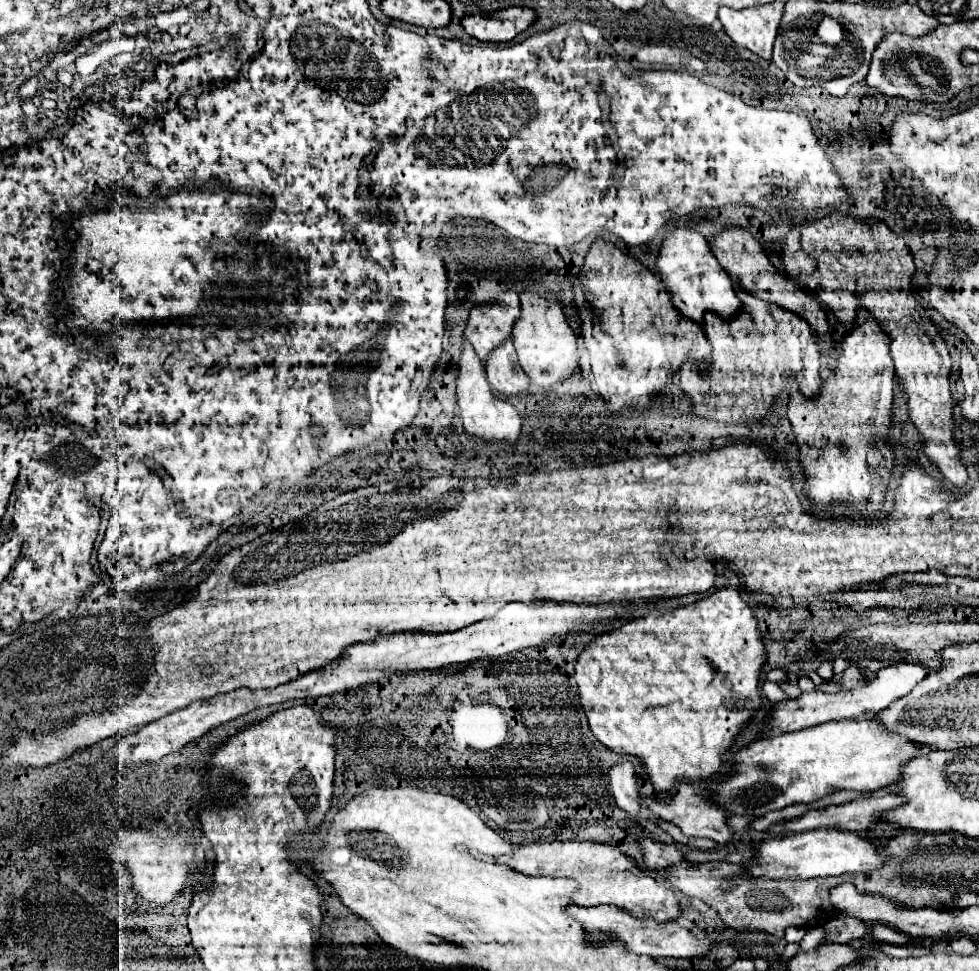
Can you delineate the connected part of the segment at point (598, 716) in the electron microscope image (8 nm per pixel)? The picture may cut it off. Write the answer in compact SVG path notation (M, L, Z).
M726 570L724 572L724 584L720 588L716 588L702 602L694 602L694 604L688 604L688 606L678 606L678 608L672 608L672 610L650 610L644 618L630 620L622 628L616 628L616 630L604 632L604 634L594 634L594 638L586 644L586 648L582 650L582 654L576 660L574 680L578 684L580 704L582 704L582 710L584 710L586 718L588 718L592 734L604 746L612 748L614 752L638 756L644 762L646 772L648 772L650 782L654 784L654 788L658 792L664 792L664 790L670 790L682 778L708 778L708 776L714 776L714 774L722 772L722 754L728 750L728 746L732 744L738 730L750 720L752 710L758 710L762 706L758 678L760 678L760 670L762 670L764 662L766 662L766 652L764 652L764 644L762 644L762 632L758 630L758 620L754 618L752 610L748 608L748 604L738 594L736 574Z

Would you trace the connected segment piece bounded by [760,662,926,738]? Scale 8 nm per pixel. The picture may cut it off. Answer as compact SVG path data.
M894 664L888 668L882 668L876 672L876 678L872 678L868 684L854 688L854 690L844 690L844 692L836 692L836 694L826 694L826 692L802 692L798 698L790 698L784 704L774 706L774 710L770 712L770 720L766 720L760 726L760 736L772 736L772 734L780 734L780 732L794 732L794 730L804 730L816 724L824 724L824 722L832 722L832 720L846 720L846 718L862 718L868 714L874 714L878 710L884 710L888 704L892 704L894 700L906 696L922 678L926 676L926 668L918 666L918 664Z

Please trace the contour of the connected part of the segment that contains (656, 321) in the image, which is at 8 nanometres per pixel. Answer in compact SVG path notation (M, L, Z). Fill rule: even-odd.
M598 238L586 252L582 272L576 274L572 284L576 316L582 322L582 338L592 356L592 376L596 392L608 402L610 410L616 412L624 406L648 404L652 394L664 392L672 374L680 370L682 364L692 364L704 368L710 364L710 342L702 326L686 318L674 304L672 292L666 288L660 276L654 276L638 260L624 254L612 242Z

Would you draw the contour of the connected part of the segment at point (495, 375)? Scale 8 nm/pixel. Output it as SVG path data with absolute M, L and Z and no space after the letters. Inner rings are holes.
M508 336L488 358L486 374L492 390L500 394L522 394L528 392L530 382L524 370L518 364L516 350L512 344L512 336Z

